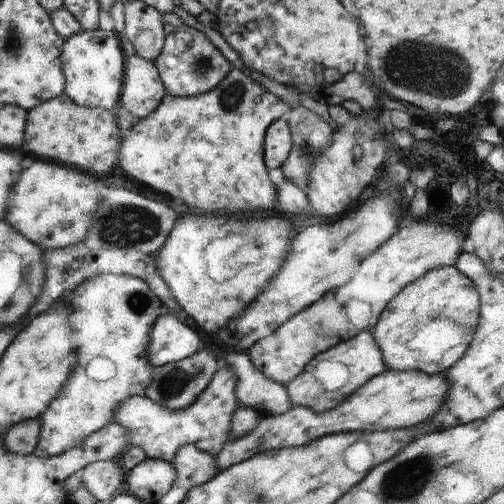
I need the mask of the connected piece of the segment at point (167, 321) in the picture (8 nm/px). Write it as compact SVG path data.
M166 310L156 320L150 332L148 360L152 367L160 367L196 354L202 347L197 333L176 315Z

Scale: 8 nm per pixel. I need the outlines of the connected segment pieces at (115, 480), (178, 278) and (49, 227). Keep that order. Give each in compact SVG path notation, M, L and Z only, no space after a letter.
M93 461L81 471L81 485L96 497L97 501L110 503L114 492L124 485L125 472L118 462Z
M240 215L230 216L184 216L178 218L164 246L158 250L156 268L166 286L182 310L192 316L206 332L218 332L230 320L242 316L248 304L258 298L260 290L279 275L290 244L295 235L295 226L288 226L288 218L262 217L240 220Z
M16 151L20 158L20 180L12 196L12 208L8 208L5 221L40 248L62 249L80 244L99 210L96 184L88 173L68 165L32 159L28 152Z

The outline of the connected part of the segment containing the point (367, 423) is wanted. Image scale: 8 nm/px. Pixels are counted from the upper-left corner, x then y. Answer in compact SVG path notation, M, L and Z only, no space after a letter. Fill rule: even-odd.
M387 368L386 372L371 378L356 392L352 392L344 402L326 412L316 414L308 408L291 406L284 414L262 414L258 426L250 434L242 438L232 438L224 443L220 454L215 456L218 472L228 470L230 466L244 462L260 452L304 446L328 434L411 429L440 412L440 408L446 402L448 390L450 382L444 374L428 375L420 371Z

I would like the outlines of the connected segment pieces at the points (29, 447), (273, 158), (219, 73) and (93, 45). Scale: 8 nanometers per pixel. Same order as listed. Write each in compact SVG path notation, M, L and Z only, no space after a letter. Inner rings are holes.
M39 418L14 424L3 435L4 447L12 454L33 456L33 452L39 444L42 428L43 424Z
M276 119L265 134L263 159L268 170L280 168L290 154L292 148L291 132L288 123Z
M175 25L170 34L166 35L162 52L154 60L160 80L170 96L198 96L212 88L216 88L230 72L231 63L208 40L202 31L188 25Z
M108 26L106 30L82 30L68 38L63 48L63 72L66 74L66 96L76 104L88 108L114 111L120 102L124 60L118 38Z

